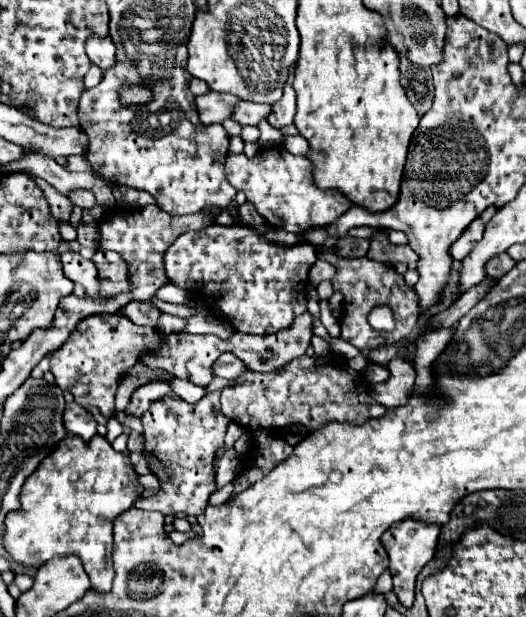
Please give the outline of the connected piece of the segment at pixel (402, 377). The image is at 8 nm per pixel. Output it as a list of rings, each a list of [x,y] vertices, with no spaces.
[[[396,356],[394,360],[390,360],[388,370],[390,370],[390,378],[386,382],[376,384],[372,388],[372,396],[382,406],[396,408],[396,406],[402,406],[404,402],[408,402],[416,374],[414,374],[412,364],[402,356]]]

